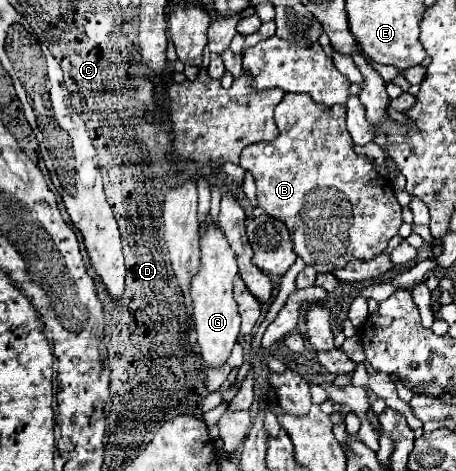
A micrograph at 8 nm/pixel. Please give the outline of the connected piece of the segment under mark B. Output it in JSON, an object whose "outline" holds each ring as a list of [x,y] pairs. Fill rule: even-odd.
{"outline":[[[286,93],[284,99],[276,105],[276,111],[274,111],[274,119],[276,119],[276,125],[280,129],[280,135],[274,139],[274,141],[264,141],[264,143],[254,143],[254,145],[248,145],[242,155],[240,155],[240,167],[250,171],[256,179],[256,201],[258,201],[258,207],[262,207],[268,215],[280,219],[286,223],[286,227],[292,231],[292,239],[294,239],[294,251],[298,257],[304,259],[306,265],[312,265],[318,273],[328,273],[328,271],[336,271],[340,267],[346,267],[348,261],[352,259],[374,259],[376,255],[384,253],[386,251],[386,245],[388,241],[398,233],[400,225],[404,223],[402,221],[402,207],[400,203],[396,201],[394,197],[394,189],[392,189],[392,183],[384,177],[374,177],[372,179],[372,167],[370,163],[366,161],[364,155],[356,155],[354,149],[352,149],[352,137],[346,129],[346,105],[332,105],[332,107],[320,107],[320,103],[314,103],[314,99],[310,95],[298,95],[298,93]]]}

